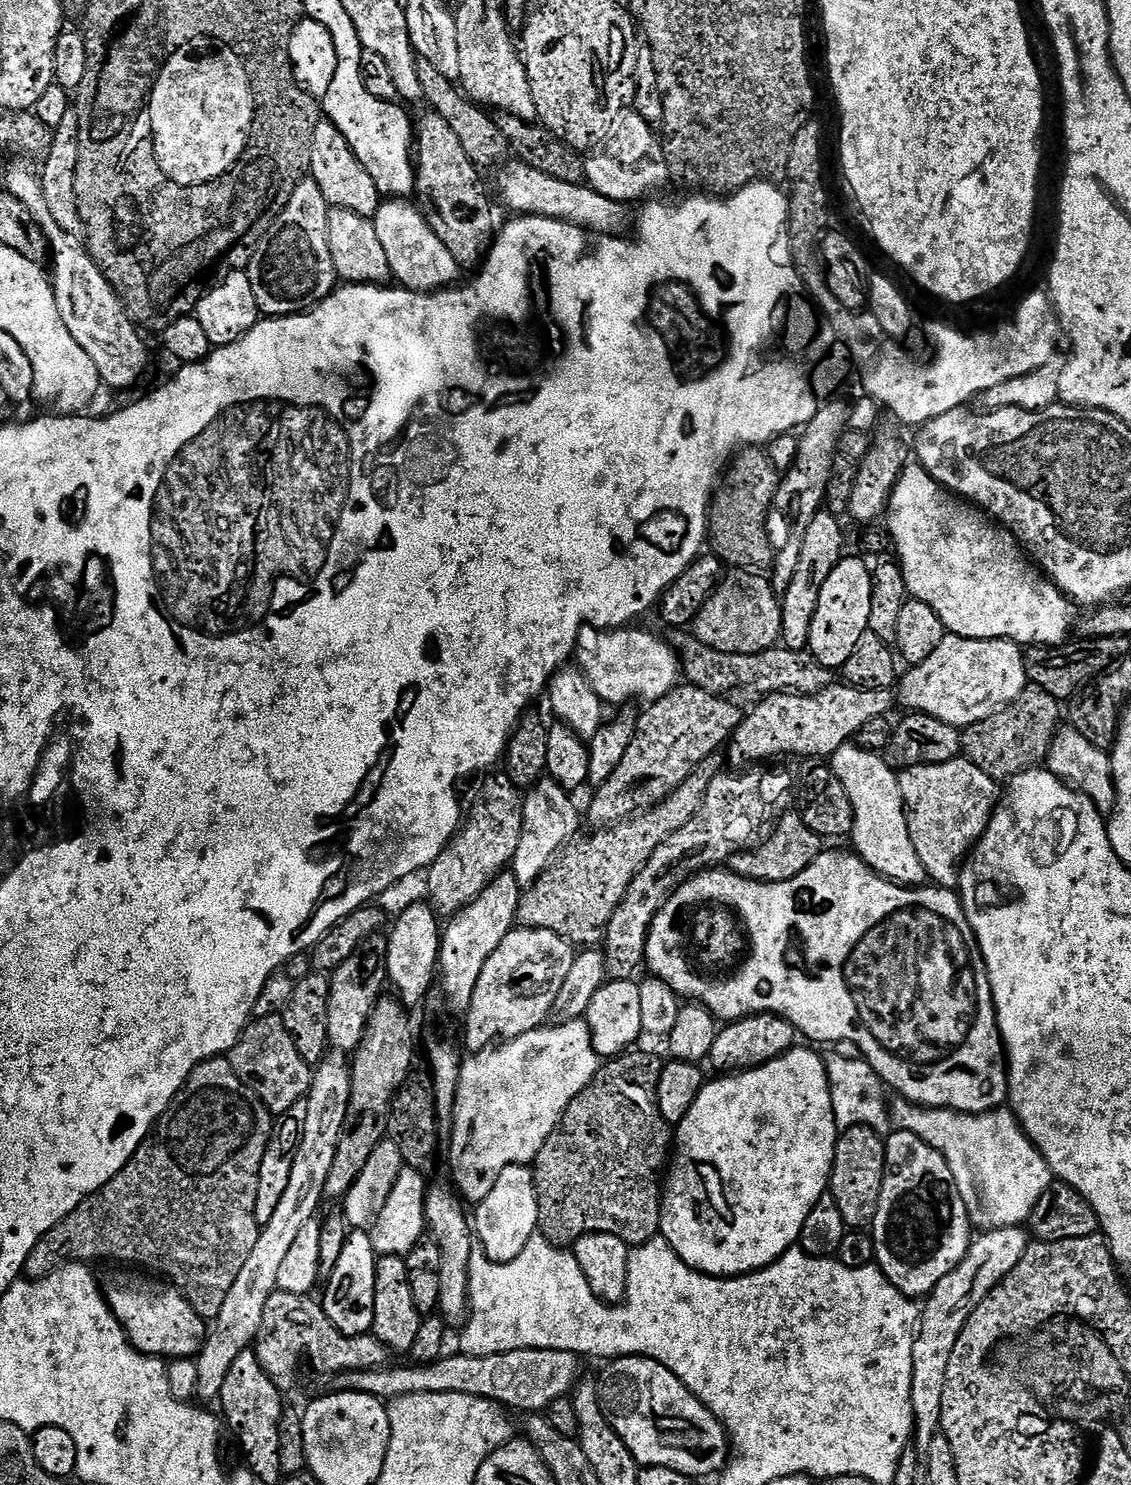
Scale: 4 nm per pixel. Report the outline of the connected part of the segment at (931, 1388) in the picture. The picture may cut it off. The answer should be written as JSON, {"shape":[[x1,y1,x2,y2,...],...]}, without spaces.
{"shape":[[1023,1227,994,1228,977,1235,968,1245,966,1258,923,1301,924,1313,920,1316,914,1342,914,1370,912,1371,912,1415,914,1417,914,1444,927,1450,930,1442,941,1435,942,1390,946,1386,946,1370,950,1354,974,1310,1018,1266,1026,1254,1030,1236]]}

